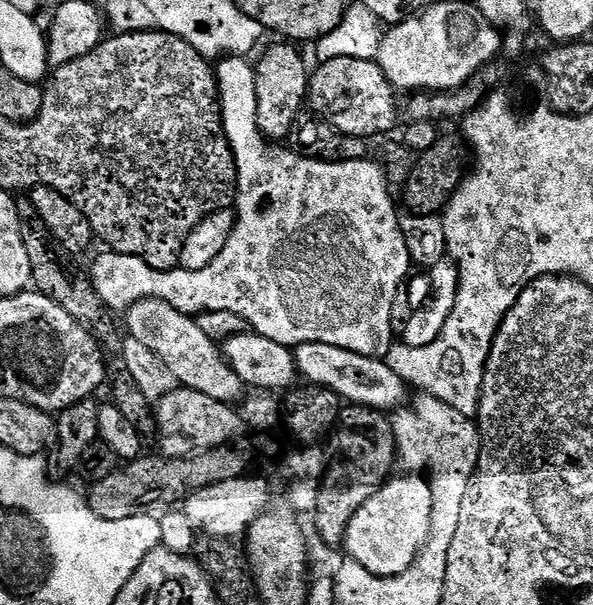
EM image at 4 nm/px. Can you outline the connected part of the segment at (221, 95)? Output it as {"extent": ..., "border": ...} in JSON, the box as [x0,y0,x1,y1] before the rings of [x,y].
{"extent":[90,55,413,358],"border":[[[229,55],[227,58],[221,59],[214,68],[216,91],[220,102],[220,119],[227,129],[228,145],[232,147],[232,157],[236,163],[236,199],[234,201],[236,224],[232,227],[232,233],[224,249],[218,254],[218,258],[214,258],[214,262],[210,262],[210,266],[206,266],[202,270],[187,272],[184,268],[177,266],[170,271],[162,271],[154,270],[137,256],[127,256],[121,252],[104,250],[104,253],[93,262],[92,270],[90,269],[93,289],[108,310],[114,310],[114,308],[127,310],[130,305],[146,298],[158,298],[167,305],[173,306],[180,313],[191,316],[197,316],[210,310],[230,310],[230,314],[238,314],[238,318],[242,318],[245,325],[257,336],[265,336],[285,346],[295,346],[306,342],[326,342],[326,346],[338,346],[342,350],[350,350],[354,354],[377,358],[387,357],[388,351],[394,347],[392,307],[396,304],[400,283],[407,278],[408,268],[413,267],[411,256],[407,253],[406,240],[399,228],[398,209],[396,210],[396,204],[392,201],[391,190],[393,191],[393,189],[390,187],[390,182],[384,176],[380,165],[371,158],[356,161],[313,160],[310,157],[300,156],[287,146],[277,146],[265,139],[259,130],[258,122],[254,119],[258,114],[258,98],[255,97],[256,69],[251,63],[248,65],[248,62],[243,56]]]}

